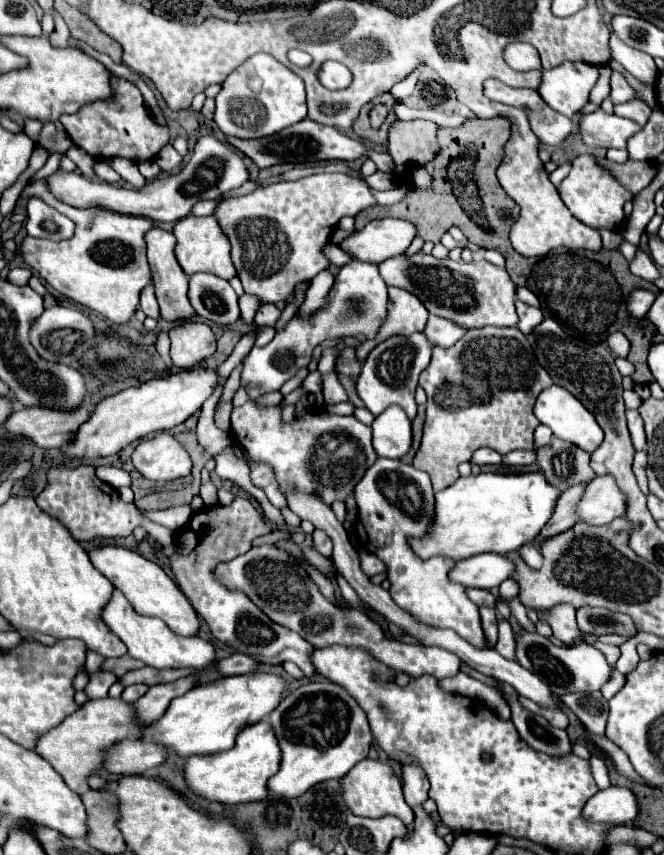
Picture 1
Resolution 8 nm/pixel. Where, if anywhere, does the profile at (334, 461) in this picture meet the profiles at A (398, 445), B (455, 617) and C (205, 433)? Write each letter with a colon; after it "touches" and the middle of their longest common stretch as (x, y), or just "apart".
A: touches (371, 442)
B: touches (364, 473)
C: touches (231, 435)

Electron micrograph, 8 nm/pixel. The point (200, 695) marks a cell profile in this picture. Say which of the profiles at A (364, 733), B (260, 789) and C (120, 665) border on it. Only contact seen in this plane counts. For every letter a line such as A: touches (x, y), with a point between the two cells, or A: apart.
A: touches (280, 702)
B: touches (229, 748)
C: apart

